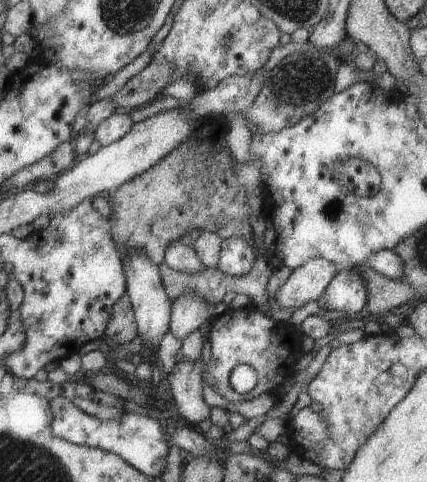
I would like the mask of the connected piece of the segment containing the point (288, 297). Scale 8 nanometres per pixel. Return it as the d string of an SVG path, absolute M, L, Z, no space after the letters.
M324 258L309 259L291 271L273 294L271 302L281 308L299 308L311 300L317 301L336 271L333 262L327 262Z

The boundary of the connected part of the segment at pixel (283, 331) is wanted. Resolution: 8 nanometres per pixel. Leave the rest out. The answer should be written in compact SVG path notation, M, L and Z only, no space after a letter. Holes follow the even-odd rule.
M252 303L243 308L226 308L221 314L209 320L206 340L209 341L209 362L202 370L203 384L211 386L219 396L231 402L252 400L260 394L275 395L279 386L288 379L302 350L303 336L289 322L277 322L262 313ZM239 364L247 364L256 372L257 384L246 393L238 393L229 386L229 372Z

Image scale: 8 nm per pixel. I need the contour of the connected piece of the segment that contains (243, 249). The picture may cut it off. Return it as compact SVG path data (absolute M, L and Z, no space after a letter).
M227 238L221 241L216 268L229 276L243 277L251 270L252 262L257 256L259 252L249 248L246 242Z

